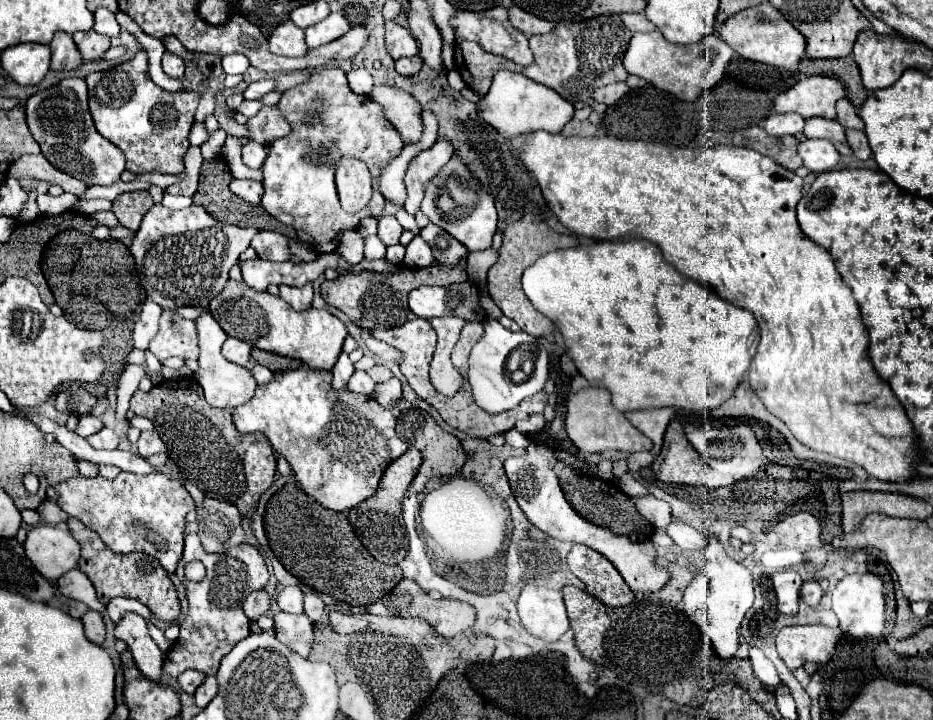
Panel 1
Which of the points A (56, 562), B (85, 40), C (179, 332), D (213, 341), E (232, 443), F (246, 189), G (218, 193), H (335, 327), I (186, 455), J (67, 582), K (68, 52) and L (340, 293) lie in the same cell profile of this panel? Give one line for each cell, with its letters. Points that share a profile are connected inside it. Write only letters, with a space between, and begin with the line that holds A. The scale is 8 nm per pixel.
A
B
C
D
E I
F
G
H
J
K
L

